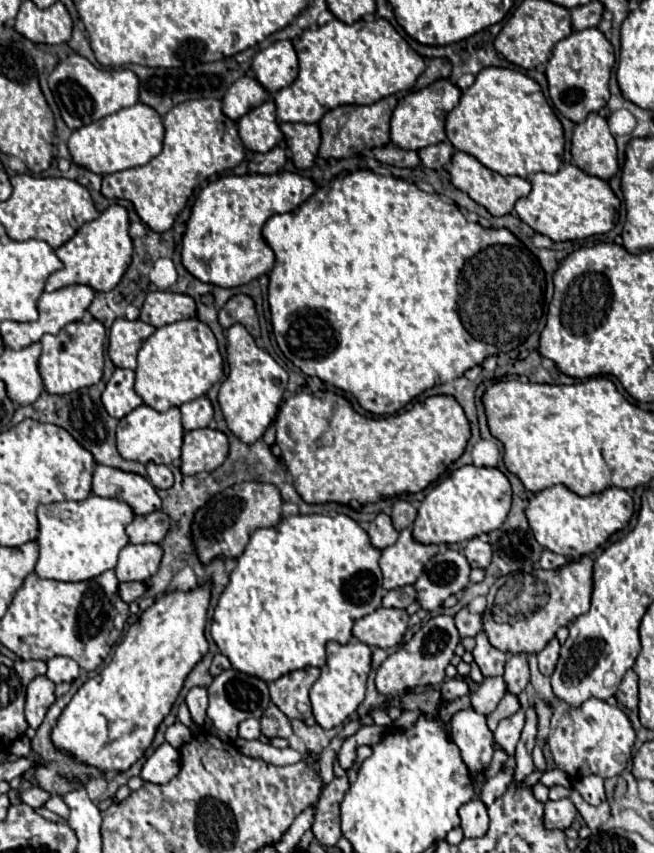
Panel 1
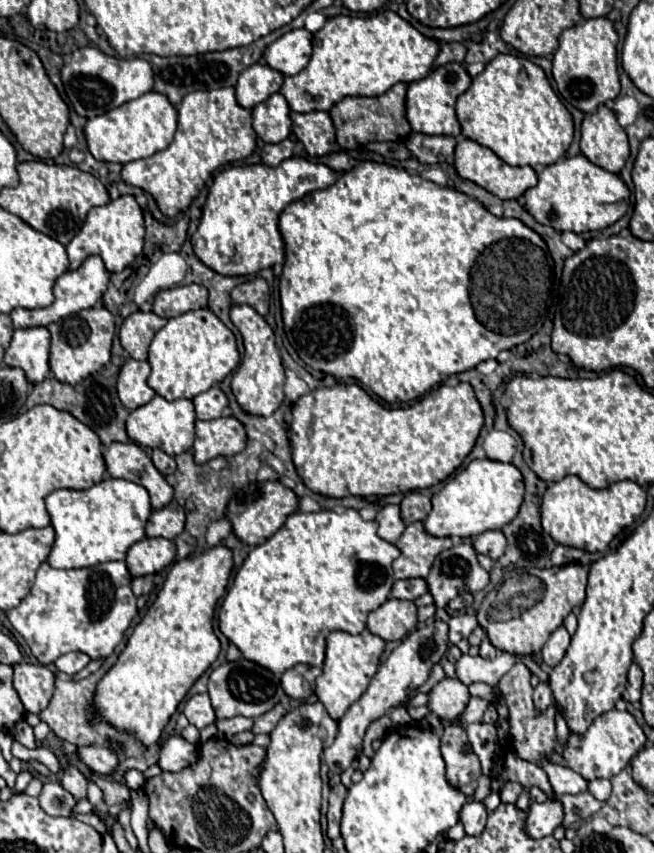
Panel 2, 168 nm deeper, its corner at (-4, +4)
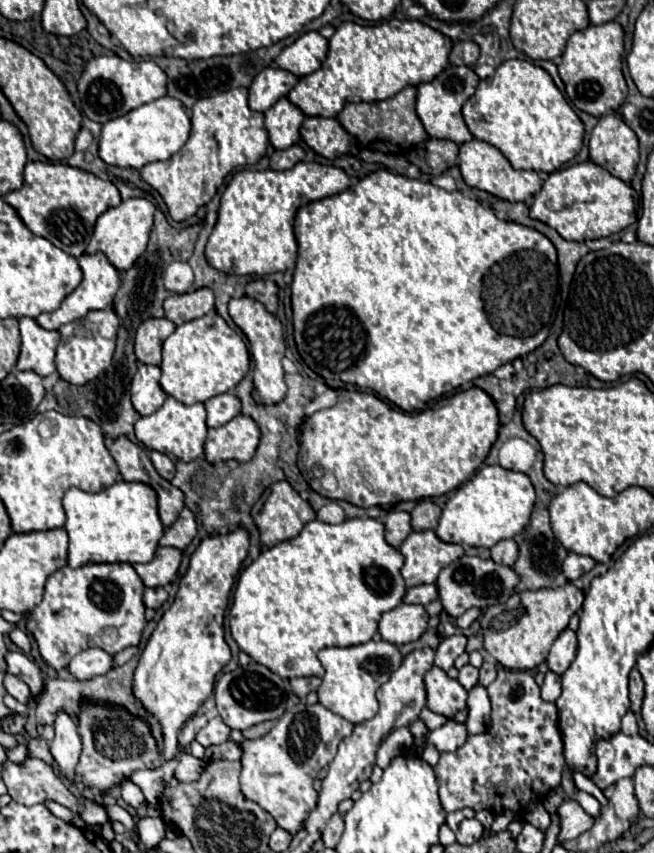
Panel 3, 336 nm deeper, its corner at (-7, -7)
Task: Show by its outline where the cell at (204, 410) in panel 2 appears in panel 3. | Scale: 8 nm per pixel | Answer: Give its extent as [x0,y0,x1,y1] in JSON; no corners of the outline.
[204,392,240,428]

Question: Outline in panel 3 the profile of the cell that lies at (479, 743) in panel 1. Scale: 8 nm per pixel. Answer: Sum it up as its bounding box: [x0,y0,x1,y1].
[424,666,468,718]

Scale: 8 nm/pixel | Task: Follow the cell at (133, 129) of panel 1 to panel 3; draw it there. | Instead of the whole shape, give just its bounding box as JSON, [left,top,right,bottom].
[98,96,190,170]

